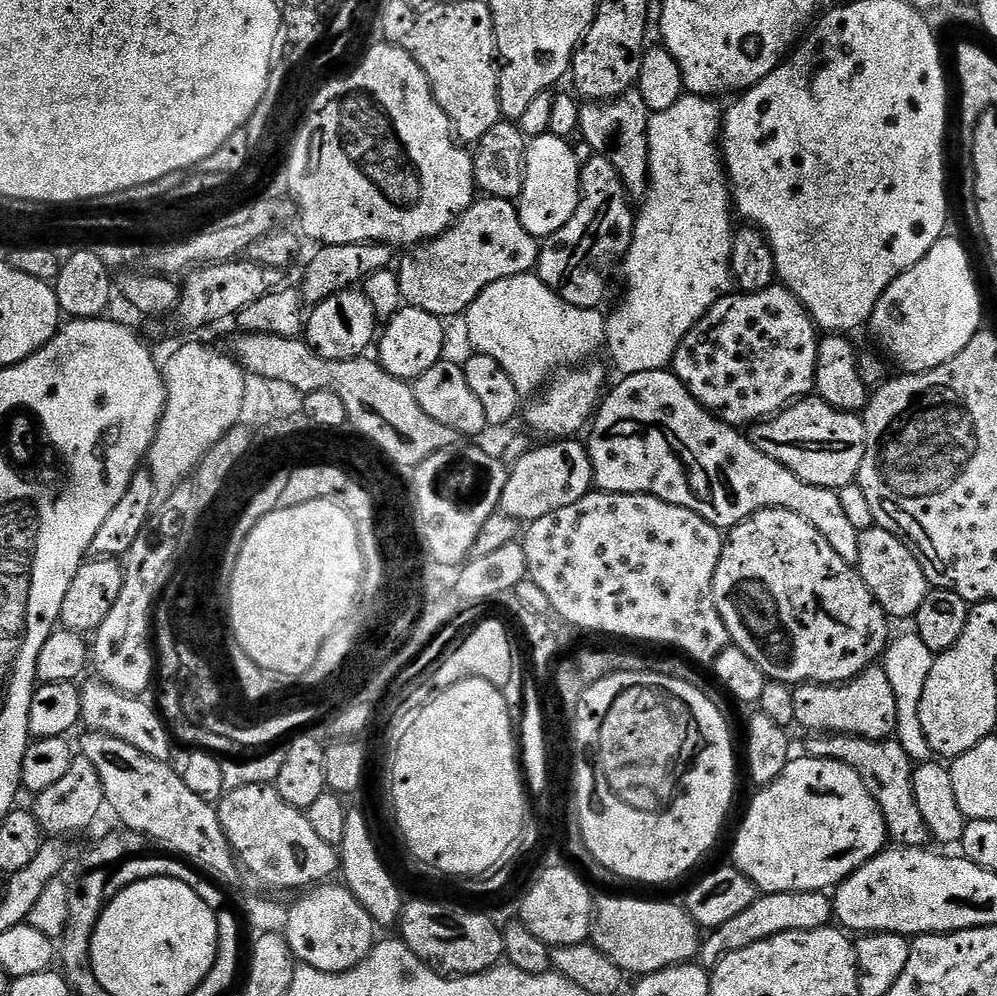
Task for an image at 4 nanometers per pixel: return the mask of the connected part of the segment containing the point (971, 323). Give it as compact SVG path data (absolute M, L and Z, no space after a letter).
M951 234L945 235L910 270L906 270L878 298L878 306L874 306L874 314L870 321L872 336L880 343L879 351L885 357L892 356L894 363L905 373L929 372L942 362L950 362L954 354L962 354L966 346L970 346L970 338L981 331L980 324L980 288L976 285L976 276L972 273L972 260L960 240L955 240Z

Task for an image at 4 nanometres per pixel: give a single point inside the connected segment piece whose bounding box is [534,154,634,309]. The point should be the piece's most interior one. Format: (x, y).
(576, 262)

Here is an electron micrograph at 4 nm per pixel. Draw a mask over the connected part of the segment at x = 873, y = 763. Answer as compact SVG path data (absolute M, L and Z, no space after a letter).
M816 734L806 748L807 755L817 756L820 760L837 760L850 766L866 782L866 790L878 802L882 814L886 818L888 835L891 843L896 846L924 846L930 837L926 818L922 818L922 810L918 810L918 798L914 798L912 773L914 762L902 750L900 741L895 738L871 740L861 736L833 736Z

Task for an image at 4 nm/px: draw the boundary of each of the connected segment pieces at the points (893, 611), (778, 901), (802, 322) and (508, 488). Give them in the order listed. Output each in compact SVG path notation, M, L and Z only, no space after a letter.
M875 527L861 532L858 538L858 571L868 589L871 590L873 598L879 602L884 613L893 621L904 620L907 616L908 619L915 617L918 606L926 602L930 585L918 558L914 558L914 554L902 543L899 536L890 534L884 528Z
M827 891L760 894L754 903L746 906L746 910L742 910L742 914L730 918L730 922L722 922L722 926L711 929L703 937L698 963L701 968L711 970L720 965L722 958L738 950L746 950L746 946L754 946L754 942L762 942L766 938L787 932L826 928L833 923L833 920L834 900Z
M777 282L771 284L771 286L761 292L729 294L723 296L718 302L714 302L714 306L710 306L710 310L704 317L702 317L689 332L685 332L682 342L673 356L670 368L677 378L686 386L688 393L690 393L711 416L717 416L723 424L730 424L733 428L740 430L743 429L743 424L745 424L745 426L759 424L760 421L775 416L777 412L787 408L788 405L796 403L798 400L811 397L813 393L815 393L816 363L818 362L819 345L818 329L812 320L812 316L804 309L802 302L798 302L798 298L790 289Z
M556 438L541 443L544 444L541 448L531 447L521 460L511 466L508 481L502 490L499 511L515 520L531 522L563 510L593 491L590 454L587 447L578 441L576 438Z

